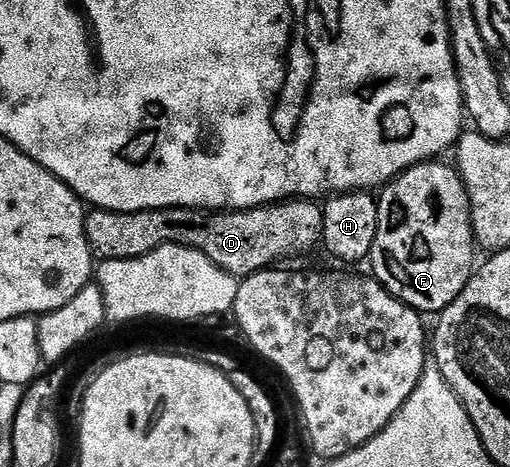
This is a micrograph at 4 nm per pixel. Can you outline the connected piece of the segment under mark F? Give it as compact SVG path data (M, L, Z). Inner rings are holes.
M427 162L412 166L408 171L401 172L396 179L391 180L389 184L381 189L380 195L377 197L378 225L376 226L376 242L372 242L372 250L368 257L368 264L374 267L372 269L374 279L379 280L397 300L403 300L408 307L415 308L416 311L423 314L429 314L429 312L434 312L433 314L442 313L462 293L464 286L476 271L476 260L474 264L476 245L474 242L474 231L472 230L472 218L470 217L470 199L466 193L466 187L458 173L457 167L450 165L449 168L446 164L438 163L442 162Z

